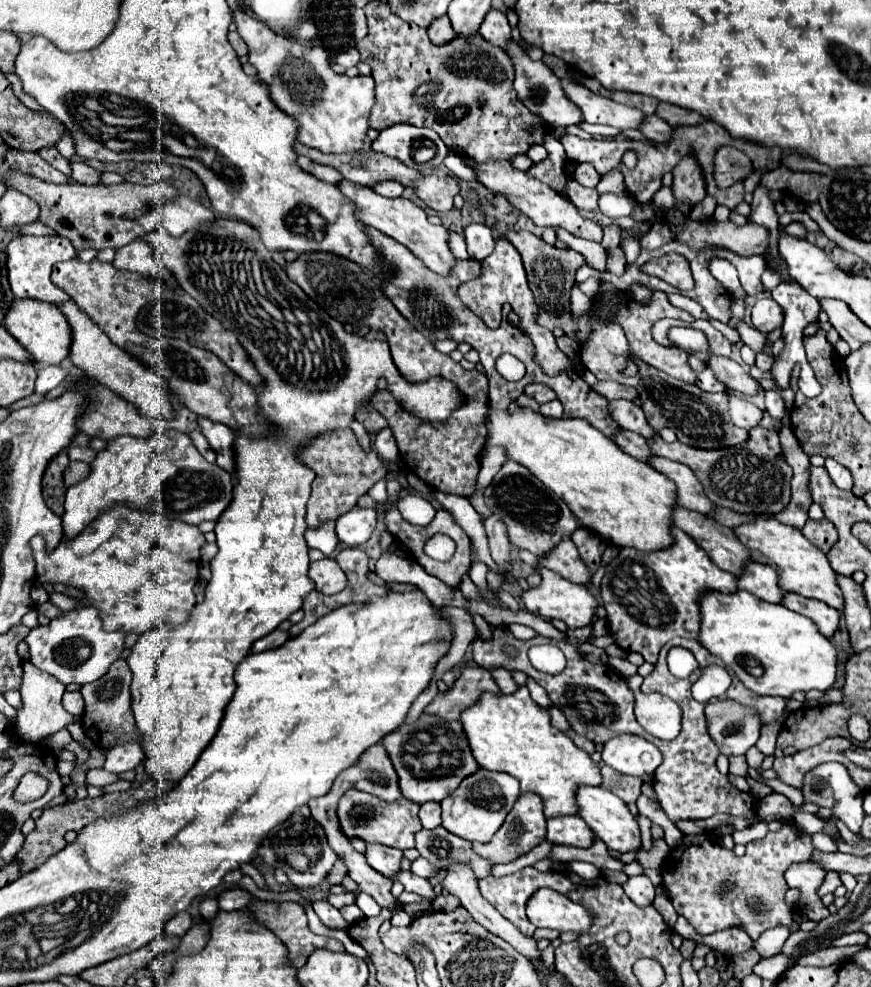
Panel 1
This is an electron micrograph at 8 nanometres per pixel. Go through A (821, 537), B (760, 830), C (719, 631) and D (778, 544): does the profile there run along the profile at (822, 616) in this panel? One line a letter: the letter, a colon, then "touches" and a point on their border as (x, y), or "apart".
A: apart
B: apart
C: touches (807, 617)
D: touches (814, 598)

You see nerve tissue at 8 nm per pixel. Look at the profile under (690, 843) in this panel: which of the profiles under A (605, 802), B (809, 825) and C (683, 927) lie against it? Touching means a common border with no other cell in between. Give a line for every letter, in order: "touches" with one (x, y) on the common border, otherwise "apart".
A: apart
B: touches (802, 830)
C: touches (690, 924)

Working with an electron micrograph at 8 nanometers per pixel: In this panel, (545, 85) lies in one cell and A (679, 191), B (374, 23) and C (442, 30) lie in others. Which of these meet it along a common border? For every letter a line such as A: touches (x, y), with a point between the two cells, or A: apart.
A: apart
B: touches (518, 97)
C: apart

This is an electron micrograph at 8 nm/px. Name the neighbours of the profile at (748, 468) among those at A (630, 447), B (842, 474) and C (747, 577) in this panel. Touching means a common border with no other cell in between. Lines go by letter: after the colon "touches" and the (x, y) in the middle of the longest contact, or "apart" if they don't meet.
A: touches (648, 446)
B: apart
C: apart

